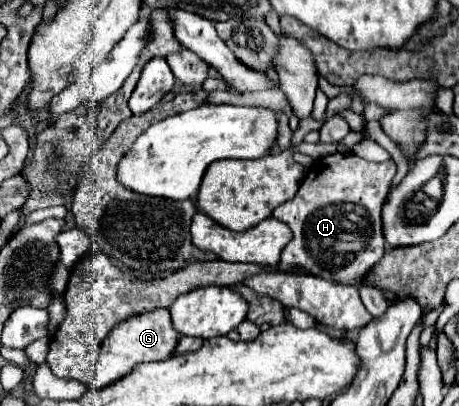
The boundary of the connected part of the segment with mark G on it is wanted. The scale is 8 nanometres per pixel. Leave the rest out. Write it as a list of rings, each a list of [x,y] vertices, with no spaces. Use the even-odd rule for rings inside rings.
[[[165,308],[149,310],[145,314],[137,314],[133,318],[127,318],[125,322],[119,322],[103,342],[91,388],[109,386],[111,382],[115,382],[121,376],[125,376],[127,372],[131,372],[131,368],[139,362],[169,358],[177,346],[177,340],[179,340],[179,334],[175,332],[171,318],[169,318],[169,310],[165,310]]]

